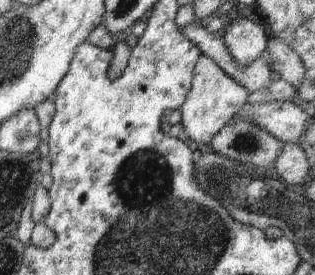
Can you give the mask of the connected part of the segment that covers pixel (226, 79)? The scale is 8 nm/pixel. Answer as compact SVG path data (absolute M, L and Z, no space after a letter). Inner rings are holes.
M202 55L197 61L193 71L193 78L185 104L182 110L182 128L194 142L198 144L211 144L214 136L225 128L233 117L236 117L251 93L230 76L227 76L214 60Z

